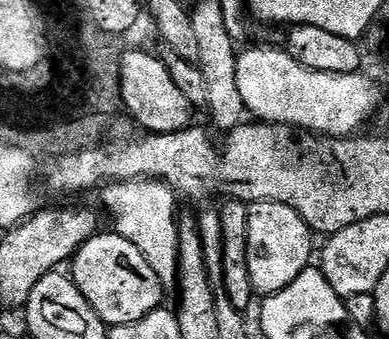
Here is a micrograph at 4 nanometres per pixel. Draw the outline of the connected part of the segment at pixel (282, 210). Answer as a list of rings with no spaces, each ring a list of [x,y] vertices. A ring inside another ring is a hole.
[[[260,202],[259,204],[249,205],[248,214],[248,274],[252,278],[252,286],[259,297],[265,298],[284,290],[305,268],[311,267],[310,251],[314,244],[310,227],[288,206],[280,206],[280,202]]]

